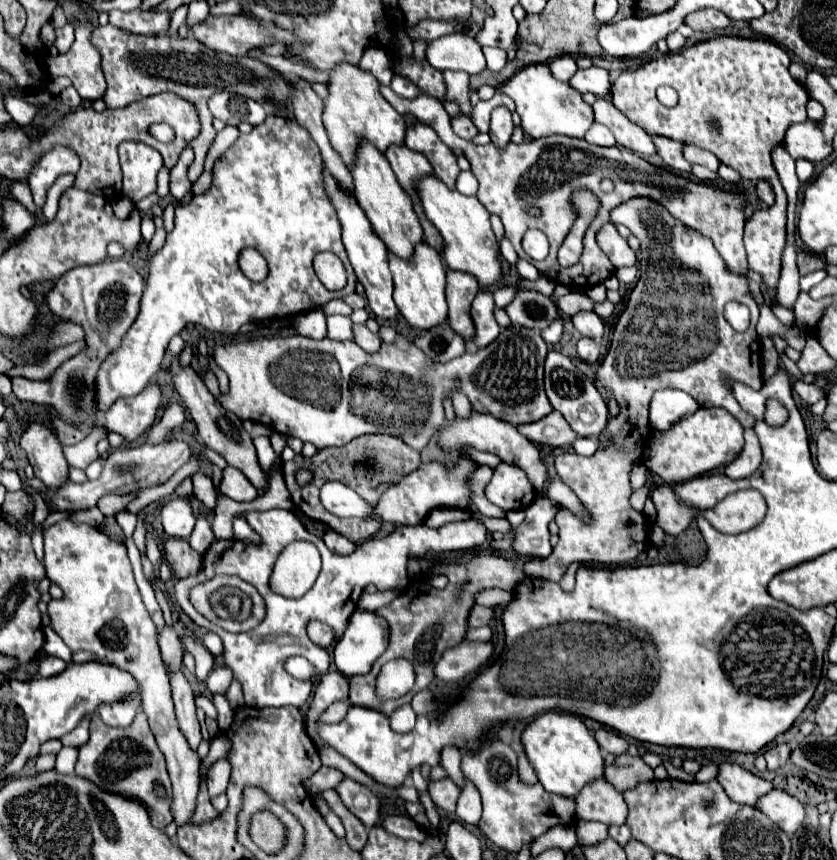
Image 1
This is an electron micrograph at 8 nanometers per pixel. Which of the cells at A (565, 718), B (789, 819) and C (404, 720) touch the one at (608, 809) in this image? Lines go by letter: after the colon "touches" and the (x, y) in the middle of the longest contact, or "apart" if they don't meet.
A: touches (586, 784)
B: apart
C: apart

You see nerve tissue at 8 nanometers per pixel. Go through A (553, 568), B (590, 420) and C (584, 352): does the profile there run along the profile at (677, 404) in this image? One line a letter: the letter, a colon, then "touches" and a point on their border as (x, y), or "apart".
A: touches (664, 388)
B: apart
C: apart

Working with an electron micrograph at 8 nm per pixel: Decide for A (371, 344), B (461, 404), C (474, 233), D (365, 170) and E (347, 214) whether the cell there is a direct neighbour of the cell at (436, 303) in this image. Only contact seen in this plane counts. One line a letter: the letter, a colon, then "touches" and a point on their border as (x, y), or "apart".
A: apart
B: apart
C: touches (443, 263)
D: touches (405, 258)
E: touches (393, 284)

